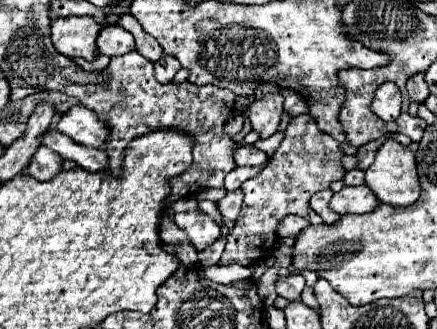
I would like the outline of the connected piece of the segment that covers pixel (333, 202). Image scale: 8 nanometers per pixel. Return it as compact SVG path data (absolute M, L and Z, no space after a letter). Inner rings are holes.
M366 185L344 187L338 193L334 193L330 199L330 207L340 215L344 215L344 213L364 215L368 211L374 211L376 205L378 205L378 201Z

